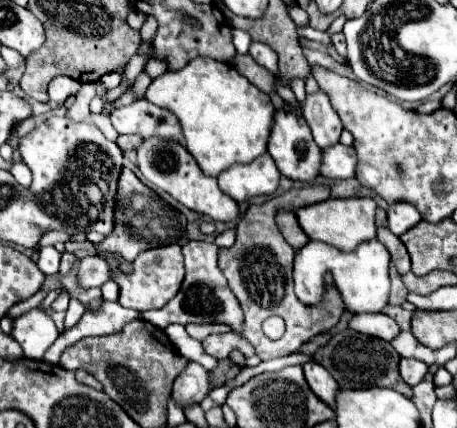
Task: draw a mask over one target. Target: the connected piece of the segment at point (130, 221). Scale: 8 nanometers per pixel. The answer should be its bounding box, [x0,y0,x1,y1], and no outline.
[105,168,187,262]

